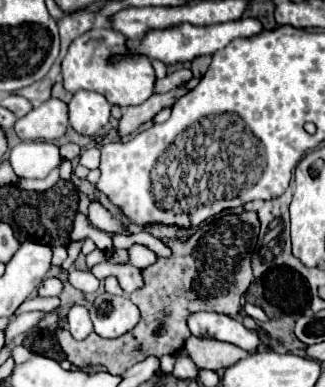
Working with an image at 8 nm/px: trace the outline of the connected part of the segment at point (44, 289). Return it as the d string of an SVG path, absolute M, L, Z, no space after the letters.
M57 277L45 279L45 283L41 283L41 287L39 287L39 297L57 297L61 293L61 289L63 289L63 285Z

